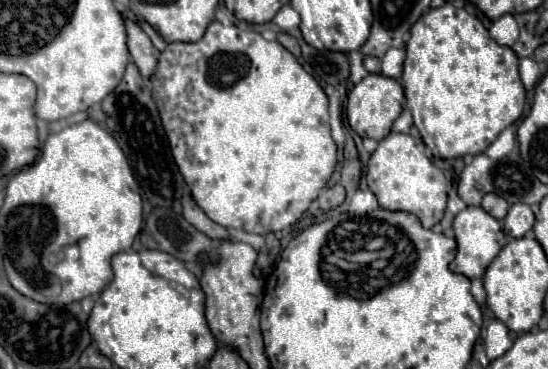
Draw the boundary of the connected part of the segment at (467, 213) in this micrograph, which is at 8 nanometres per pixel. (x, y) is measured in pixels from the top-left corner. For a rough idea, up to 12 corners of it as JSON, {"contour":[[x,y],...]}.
{"contour":[[480,206],[456,214],[450,270],[482,278],[508,242]]}

